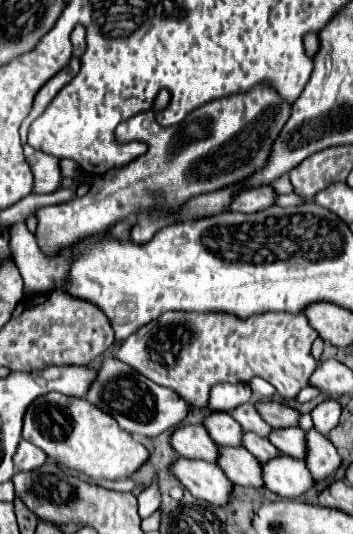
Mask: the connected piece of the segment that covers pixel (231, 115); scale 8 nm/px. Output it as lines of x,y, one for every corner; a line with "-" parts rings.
268,83
258,85
248,93
202,105
180,125
166,129
150,119
150,113
134,115
118,125
116,137
120,141
146,141
148,153
120,169
96,177
84,197
36,209
36,237
40,249
46,257
54,257
84,237
102,233
110,225
128,219
136,209
148,209
152,205
178,207
196,195
212,193
248,179
256,169
264,167
264,161
268,161
272,141
276,141
288,117
290,103

